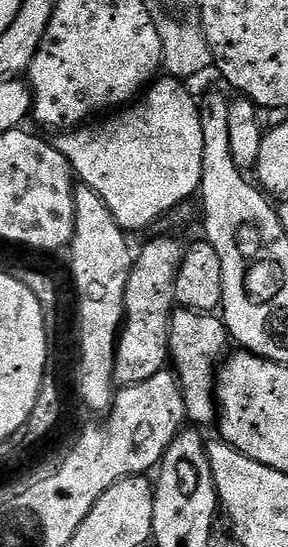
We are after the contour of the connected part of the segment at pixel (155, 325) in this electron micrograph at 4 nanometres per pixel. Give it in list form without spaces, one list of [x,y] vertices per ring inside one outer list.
[[[155,238],[143,247],[138,247],[134,255],[129,280],[125,284],[125,317],[119,332],[119,345],[115,348],[115,381],[120,387],[141,384],[141,380],[149,380],[149,376],[157,376],[169,362],[169,332],[171,331],[171,316],[175,300],[175,281],[179,265],[183,259],[184,243],[175,238]]]

